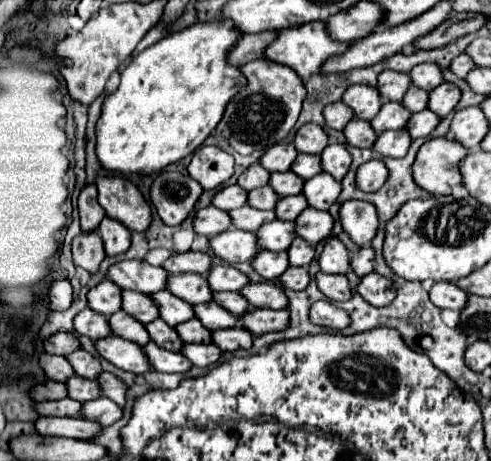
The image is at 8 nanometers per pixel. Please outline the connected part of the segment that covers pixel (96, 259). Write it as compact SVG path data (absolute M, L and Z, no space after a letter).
M96 231L90 233L80 233L72 241L72 255L74 255L74 265L84 267L88 273L96 273L102 259L106 257L104 253L104 243Z

